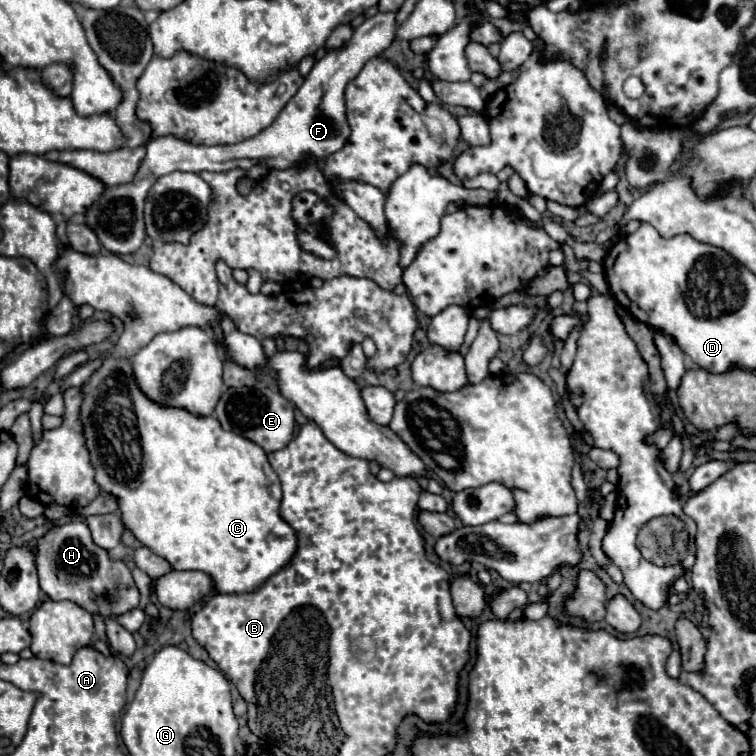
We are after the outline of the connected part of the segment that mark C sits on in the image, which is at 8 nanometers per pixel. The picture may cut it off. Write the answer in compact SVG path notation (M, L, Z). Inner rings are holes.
M108 356L102 364L102 368L98 368L92 378L84 384L84 402L82 402L82 410L80 410L80 418L84 424L84 434L88 440L88 450L90 450L90 458L92 464L96 468L96 482L98 486L116 496L118 504L120 504L120 514L122 520L126 524L126 528L144 544L148 546L154 554L162 556L164 560L170 562L170 566L174 570L200 570L204 574L208 574L214 582L214 588L218 594L244 594L244 592L254 592L258 590L270 576L274 576L276 572L280 572L286 564L290 564L292 556L296 554L298 548L298 536L296 530L284 522L280 518L280 500L282 500L282 488L280 488L280 480L276 476L276 472L272 470L272 466L268 464L268 458L264 454L264 450L242 438L236 432L224 432L220 422L214 416L206 416L206 418L198 418L182 408L164 408L156 402L150 402L136 386L134 376L132 376L132 362L124 360L124 358L114 358Z

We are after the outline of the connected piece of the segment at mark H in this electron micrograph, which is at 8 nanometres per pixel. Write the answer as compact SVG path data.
M72 520L64 526L54 526L38 540L36 546L40 588L52 600L72 600L90 614L100 614L102 618L122 616L124 612L138 608L140 592L134 584L130 568L124 560L112 560L108 550L94 544L90 528L84 520Z

